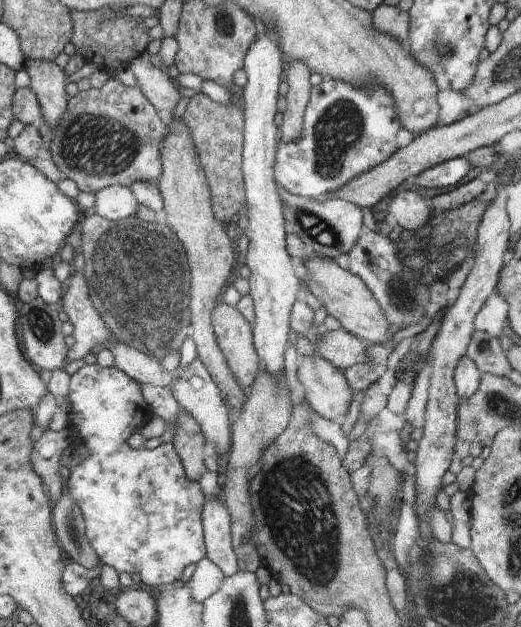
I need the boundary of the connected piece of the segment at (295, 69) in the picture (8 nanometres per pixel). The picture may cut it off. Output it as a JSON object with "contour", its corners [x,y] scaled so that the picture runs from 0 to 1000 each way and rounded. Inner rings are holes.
{"contour":[[[551,97],[545,118],[553,129],[549,177],[545,196],[537,199],[536,214],[541,225],[568,225],[583,206],[582,187],[595,159],[597,136],[593,124],[601,120],[583,100]]]}

